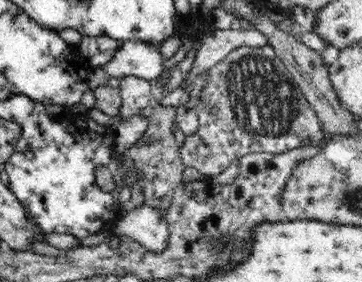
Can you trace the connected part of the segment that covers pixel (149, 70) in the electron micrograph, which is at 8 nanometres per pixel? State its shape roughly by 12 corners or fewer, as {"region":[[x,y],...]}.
{"region":[[121,41],[101,66],[113,78],[158,79],[159,43]]}

